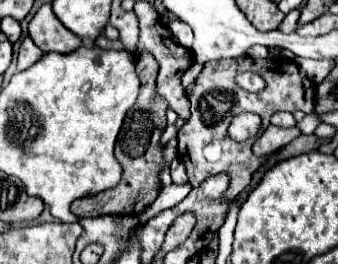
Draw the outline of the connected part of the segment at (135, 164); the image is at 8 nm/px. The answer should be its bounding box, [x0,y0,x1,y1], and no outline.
[72,52,168,218]

